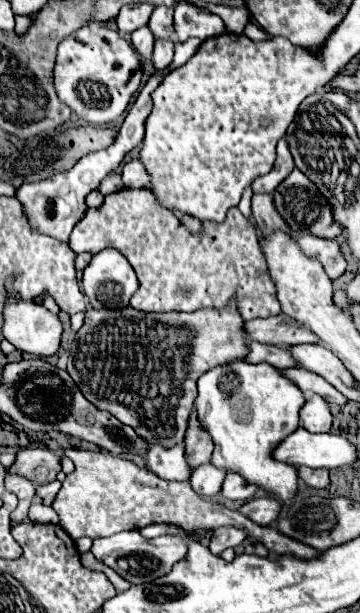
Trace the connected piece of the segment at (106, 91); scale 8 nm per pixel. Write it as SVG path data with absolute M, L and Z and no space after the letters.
M85 26L59 44L53 84L61 102L89 124L109 124L117 120L141 82L141 56L117 30L105 26Z

